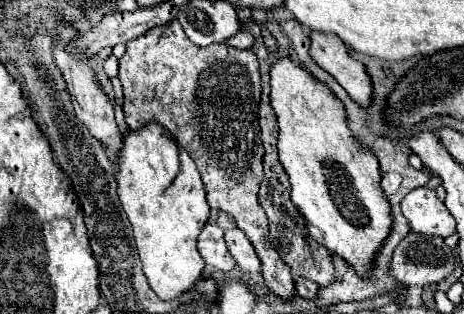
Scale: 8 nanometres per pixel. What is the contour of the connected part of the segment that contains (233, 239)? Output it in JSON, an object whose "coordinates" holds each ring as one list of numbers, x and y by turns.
{"coordinates":[[239,228,227,230,225,232,225,242,227,242,227,248,229,248,231,256,235,258,237,266,243,272,259,272,261,262,259,262,255,250,253,250,249,238,245,236,245,232,241,232]]}

